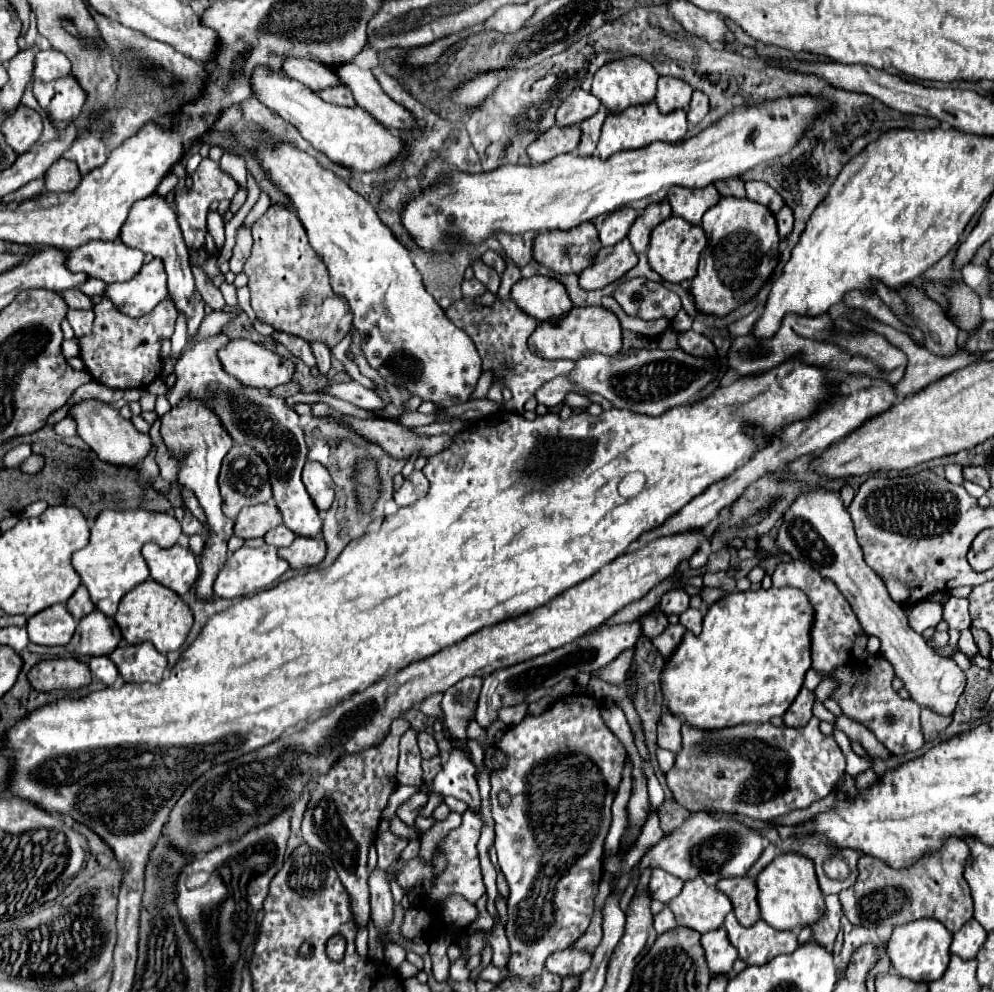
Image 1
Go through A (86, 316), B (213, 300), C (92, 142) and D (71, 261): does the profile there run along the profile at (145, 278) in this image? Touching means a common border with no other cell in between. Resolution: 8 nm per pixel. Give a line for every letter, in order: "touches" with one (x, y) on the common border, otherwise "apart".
A: apart
B: apart
C: apart
D: touches (127, 279)

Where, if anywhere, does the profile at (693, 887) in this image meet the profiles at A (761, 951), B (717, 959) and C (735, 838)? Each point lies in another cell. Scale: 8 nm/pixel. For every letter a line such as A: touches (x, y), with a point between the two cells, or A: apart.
A: touches (725, 917)
B: touches (712, 930)
C: touches (702, 879)

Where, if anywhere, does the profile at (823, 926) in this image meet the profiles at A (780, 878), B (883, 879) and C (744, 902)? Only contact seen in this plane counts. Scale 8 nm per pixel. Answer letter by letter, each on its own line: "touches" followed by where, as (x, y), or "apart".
A: touches (824, 912)
B: touches (840, 904)
C: apart

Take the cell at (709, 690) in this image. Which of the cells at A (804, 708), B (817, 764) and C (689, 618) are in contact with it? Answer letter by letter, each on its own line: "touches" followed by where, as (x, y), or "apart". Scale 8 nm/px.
A: touches (792, 702)
B: touches (724, 728)
C: touches (700, 630)

